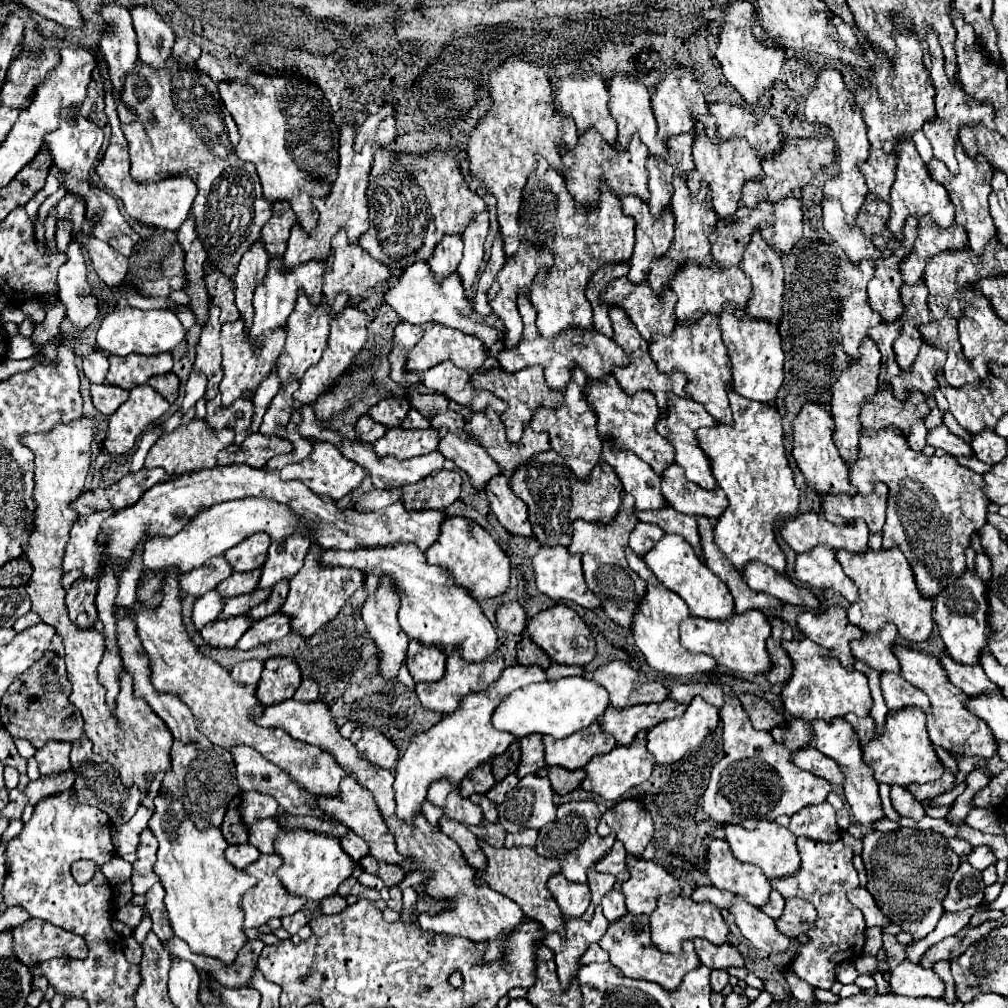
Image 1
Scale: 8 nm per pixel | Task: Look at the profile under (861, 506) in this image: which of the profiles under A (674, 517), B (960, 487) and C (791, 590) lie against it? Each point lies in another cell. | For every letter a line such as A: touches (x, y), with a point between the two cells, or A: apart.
A: apart
B: touches (887, 500)
C: apart

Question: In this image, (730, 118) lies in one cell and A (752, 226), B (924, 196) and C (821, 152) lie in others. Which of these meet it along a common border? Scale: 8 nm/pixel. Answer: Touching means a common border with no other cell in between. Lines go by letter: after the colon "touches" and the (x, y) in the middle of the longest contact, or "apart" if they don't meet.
A: apart
B: apart
C: touches (774, 155)

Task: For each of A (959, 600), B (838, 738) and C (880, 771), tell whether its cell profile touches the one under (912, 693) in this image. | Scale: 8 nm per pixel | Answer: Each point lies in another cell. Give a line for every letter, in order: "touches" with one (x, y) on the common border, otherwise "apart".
A: apart
B: apart
C: touches (909, 706)

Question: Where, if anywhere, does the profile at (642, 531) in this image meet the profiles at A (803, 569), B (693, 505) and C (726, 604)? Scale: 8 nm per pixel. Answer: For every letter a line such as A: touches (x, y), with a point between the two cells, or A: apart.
A: apart
B: apart
C: touches (654, 546)

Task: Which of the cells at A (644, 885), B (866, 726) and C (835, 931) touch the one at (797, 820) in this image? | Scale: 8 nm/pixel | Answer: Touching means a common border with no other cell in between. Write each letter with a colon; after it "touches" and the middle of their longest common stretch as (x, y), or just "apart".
A: apart
B: apart
C: touches (818, 841)

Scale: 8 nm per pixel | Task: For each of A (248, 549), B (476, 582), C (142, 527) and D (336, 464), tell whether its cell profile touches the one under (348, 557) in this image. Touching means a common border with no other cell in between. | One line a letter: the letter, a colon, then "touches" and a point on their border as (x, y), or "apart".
A: apart
B: touches (450, 577)
C: touches (376, 546)
D: apart

